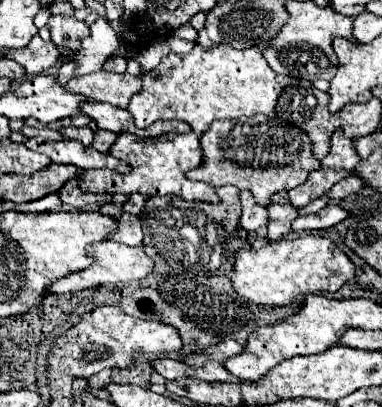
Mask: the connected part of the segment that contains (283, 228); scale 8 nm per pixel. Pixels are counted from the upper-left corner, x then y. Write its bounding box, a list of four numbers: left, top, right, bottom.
[267,200,299,240]

